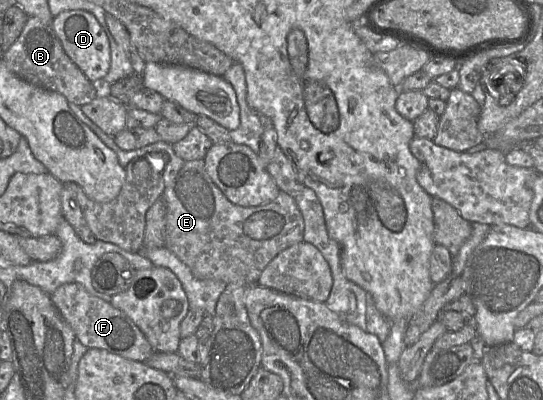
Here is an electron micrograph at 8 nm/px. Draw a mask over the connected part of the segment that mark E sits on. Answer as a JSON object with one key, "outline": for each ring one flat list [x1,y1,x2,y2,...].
{"outline":[[204,160,185,161,162,194,165,204,165,247,200,280,255,285,267,265,283,250,303,241,304,221,294,197,280,191,277,198,256,207,231,203,207,174]]}

